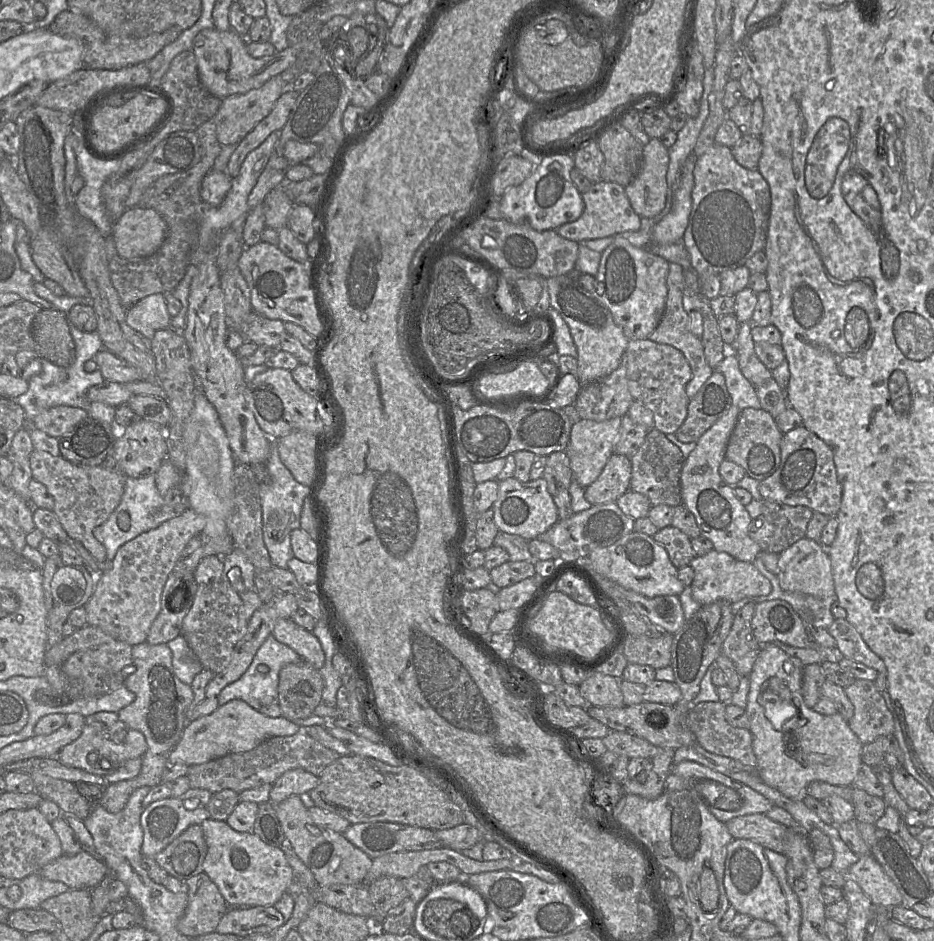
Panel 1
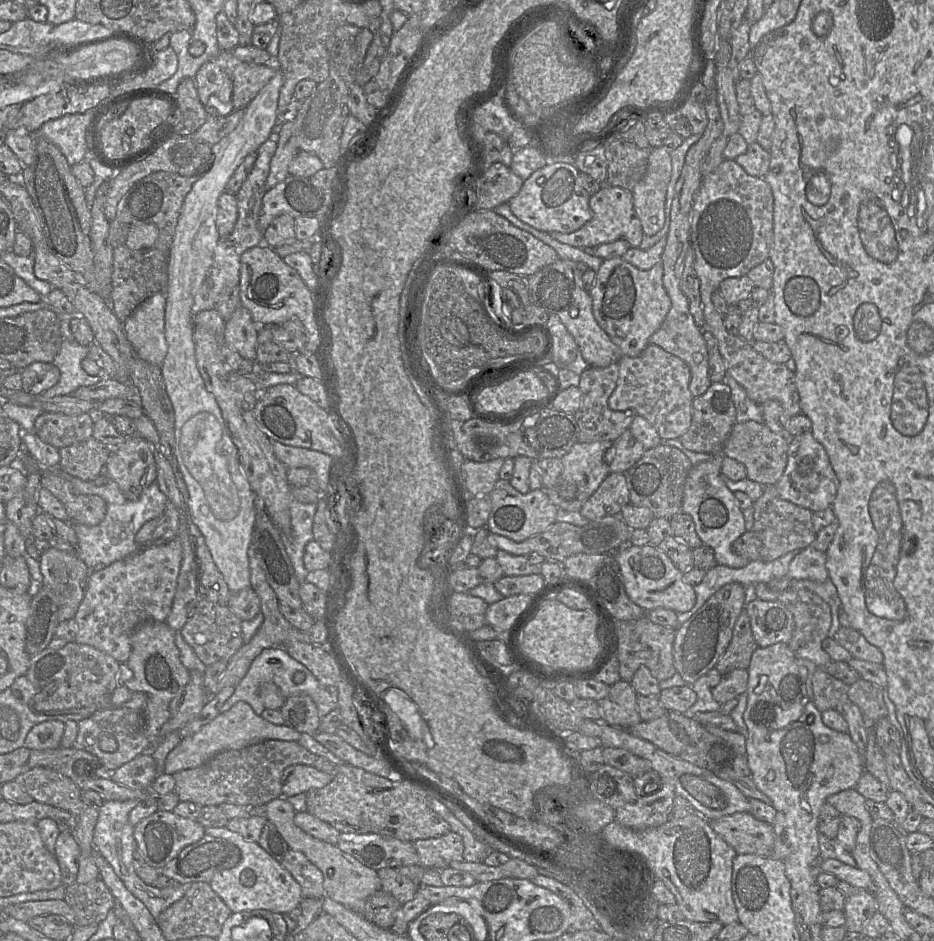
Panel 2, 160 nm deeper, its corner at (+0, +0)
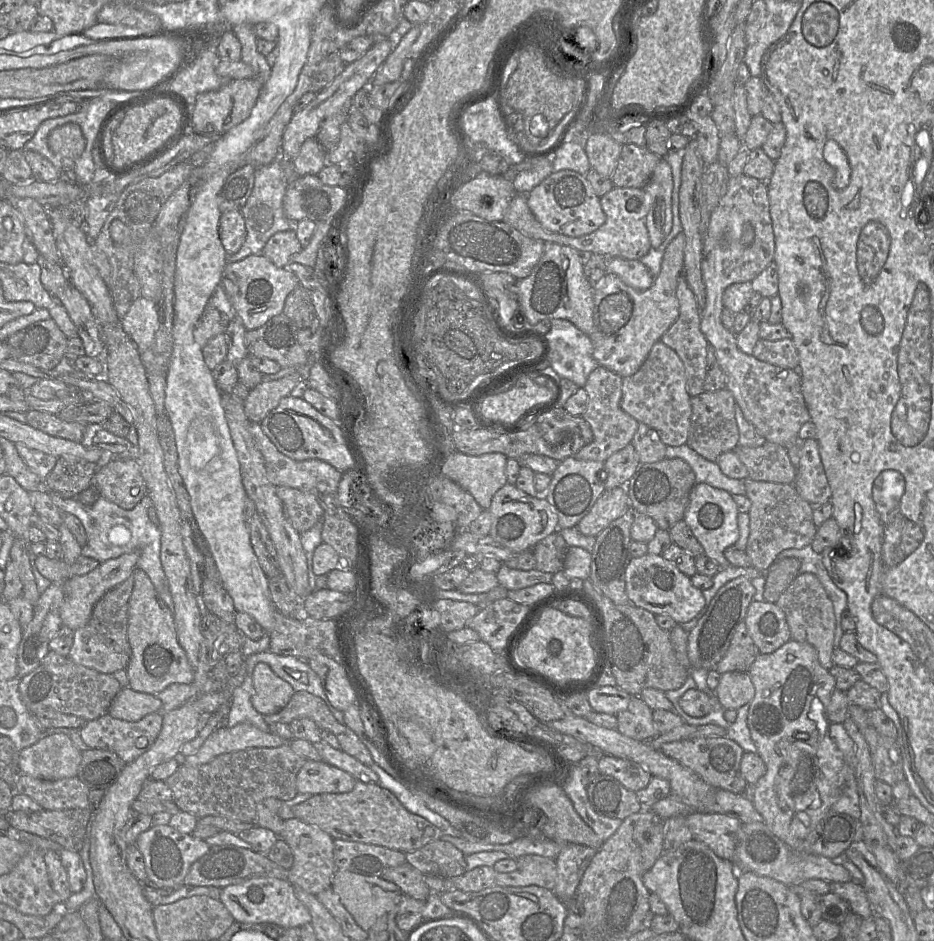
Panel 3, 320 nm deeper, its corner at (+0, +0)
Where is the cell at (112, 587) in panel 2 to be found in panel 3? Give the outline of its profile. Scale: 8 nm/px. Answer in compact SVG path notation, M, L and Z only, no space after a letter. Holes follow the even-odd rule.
M92 624L74 631L68 659L103 674L113 674L127 668L129 656L116 652Z

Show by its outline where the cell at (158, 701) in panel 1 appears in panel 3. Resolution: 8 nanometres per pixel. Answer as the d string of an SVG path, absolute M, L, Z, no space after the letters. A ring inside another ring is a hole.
M139 568L134 570L134 587L128 602L127 637L131 646L126 668L130 689L157 696L171 684L193 682L193 669L179 643L173 610L159 598L149 576Z

